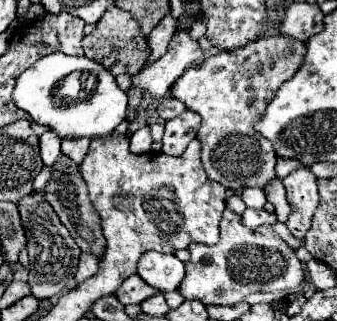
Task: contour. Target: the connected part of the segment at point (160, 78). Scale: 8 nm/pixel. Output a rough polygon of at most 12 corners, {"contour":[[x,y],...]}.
{"contour":[[188,30],[132,84],[158,100],[202,56]]}

